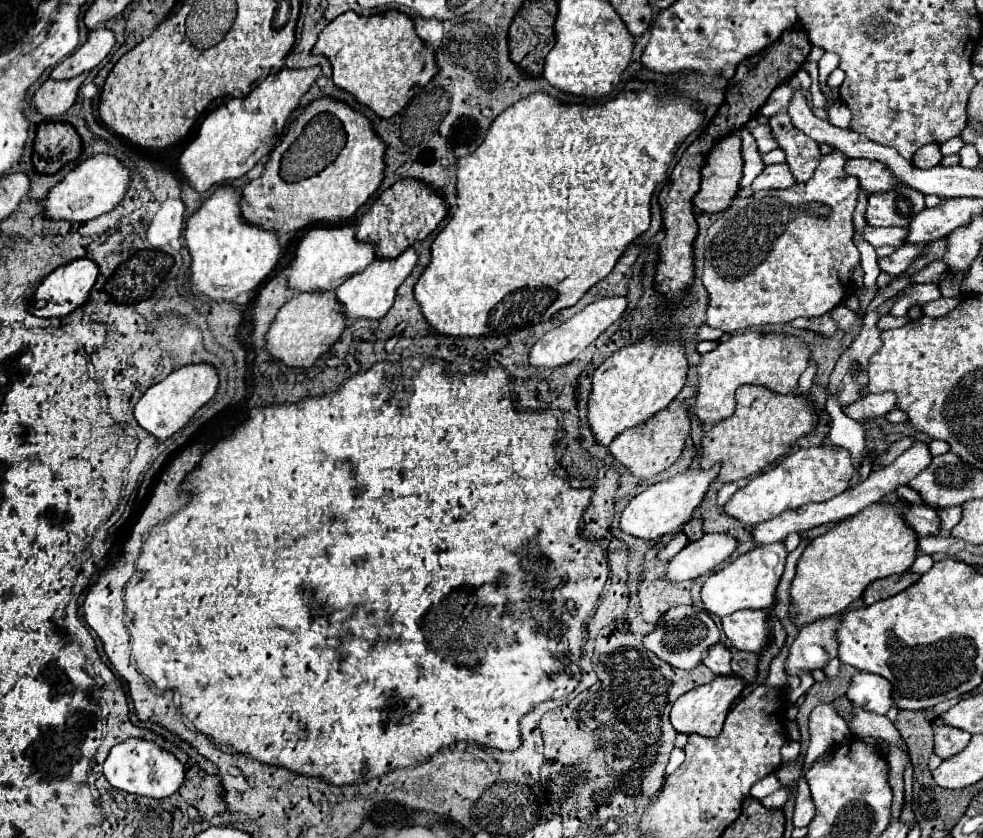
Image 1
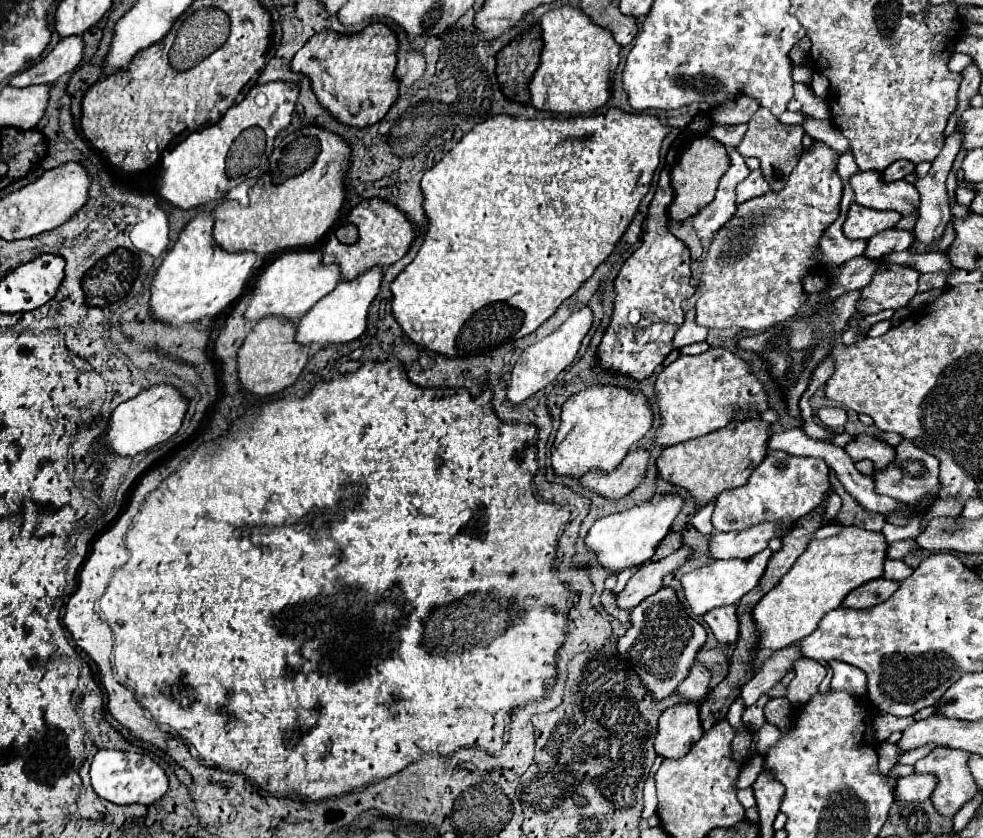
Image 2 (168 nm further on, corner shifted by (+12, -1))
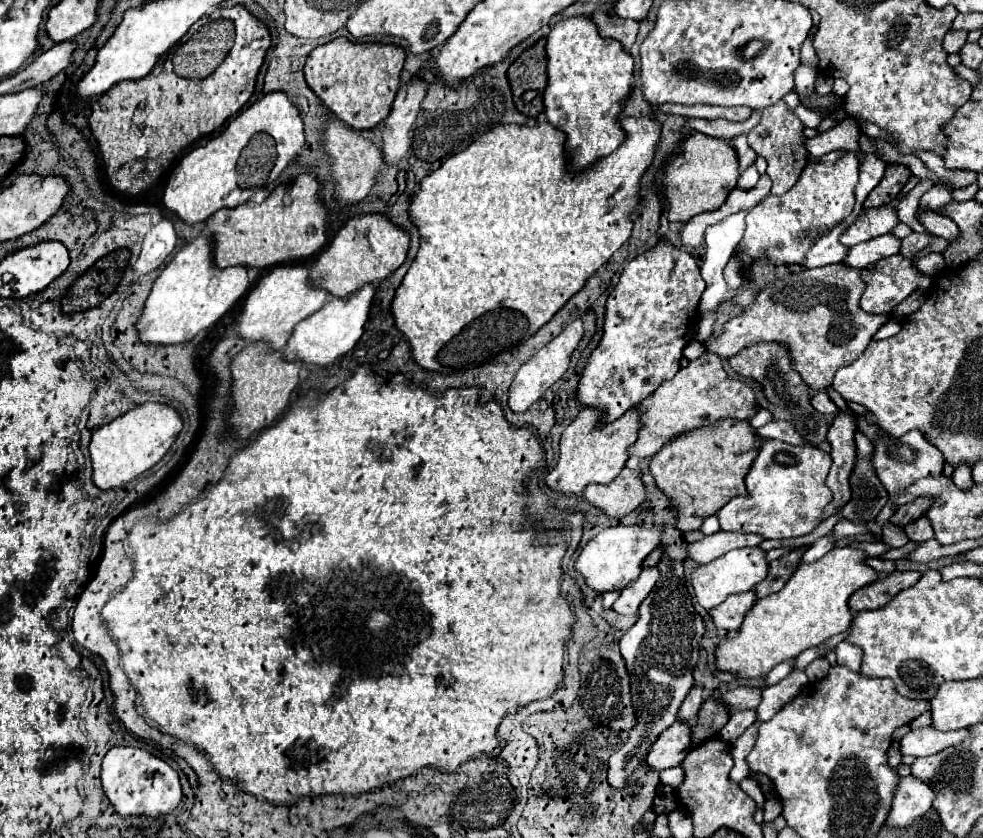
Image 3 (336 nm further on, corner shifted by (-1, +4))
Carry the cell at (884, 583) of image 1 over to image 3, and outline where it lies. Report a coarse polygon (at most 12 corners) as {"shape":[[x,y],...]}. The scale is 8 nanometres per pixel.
{"shape":[[895,571],[855,591],[853,611],[885,607],[921,573]]}

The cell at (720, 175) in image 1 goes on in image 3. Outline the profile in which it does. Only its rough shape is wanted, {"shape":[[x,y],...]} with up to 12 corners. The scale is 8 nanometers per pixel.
{"shape":[[689,135],[665,167],[667,219],[717,209],[739,179],[727,141]]}

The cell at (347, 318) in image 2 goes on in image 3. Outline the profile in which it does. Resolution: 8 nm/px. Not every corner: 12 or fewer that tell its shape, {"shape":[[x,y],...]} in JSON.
{"shape":[[375,285],[303,319],[285,359],[329,365],[365,333]]}

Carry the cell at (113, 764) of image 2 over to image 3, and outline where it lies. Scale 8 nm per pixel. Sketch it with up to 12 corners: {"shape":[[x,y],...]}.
{"shape":[[113,747],[101,783],[119,815],[167,815],[177,771],[145,749]]}

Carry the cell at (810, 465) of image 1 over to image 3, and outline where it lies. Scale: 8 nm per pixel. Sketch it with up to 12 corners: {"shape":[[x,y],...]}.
{"shape":[[763,441],[723,531],[811,533],[831,455]]}

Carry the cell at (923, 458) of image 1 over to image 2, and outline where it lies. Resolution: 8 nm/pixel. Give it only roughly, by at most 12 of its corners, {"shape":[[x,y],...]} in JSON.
{"shape":[[770,522],[710,536],[710,558],[750,558],[786,534]]}

